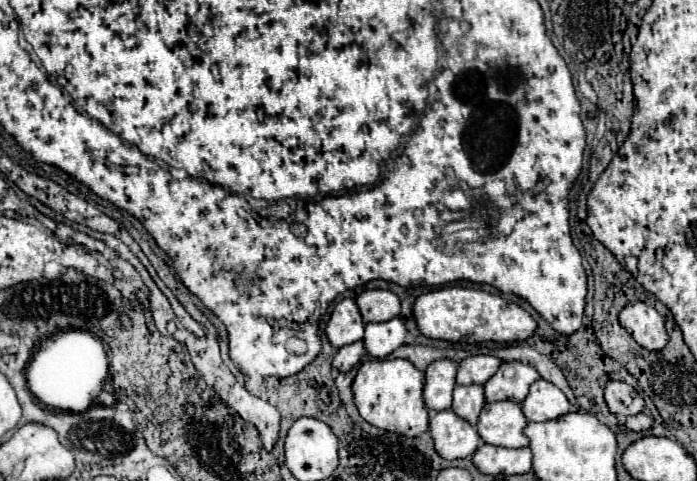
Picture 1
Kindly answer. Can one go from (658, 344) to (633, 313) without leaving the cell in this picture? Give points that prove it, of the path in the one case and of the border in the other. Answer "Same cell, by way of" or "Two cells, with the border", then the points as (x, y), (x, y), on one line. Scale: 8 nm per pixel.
Same cell, by way of (651, 326)

